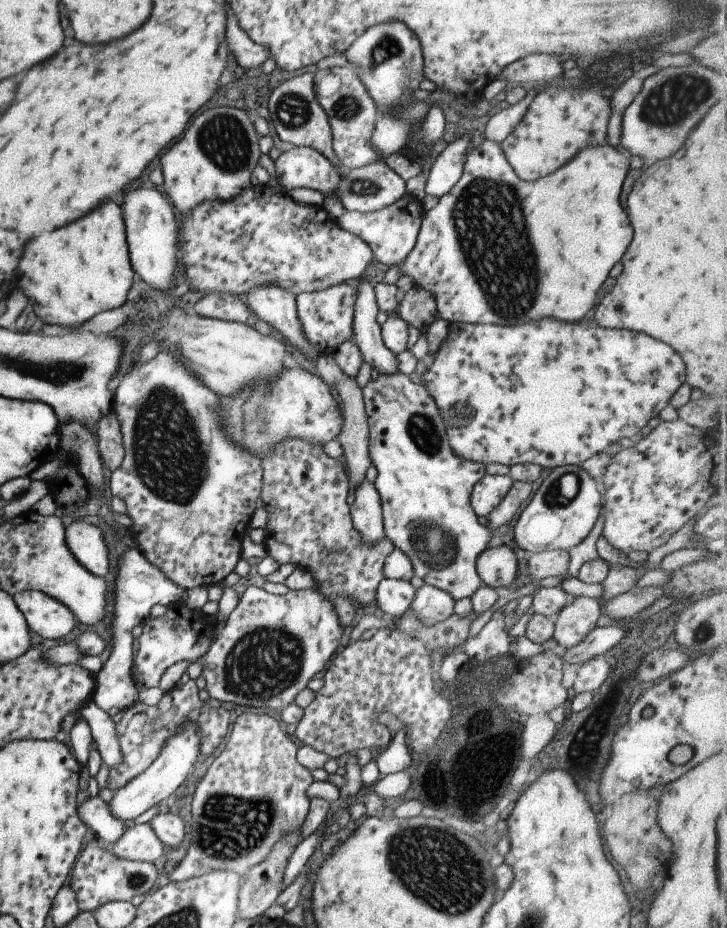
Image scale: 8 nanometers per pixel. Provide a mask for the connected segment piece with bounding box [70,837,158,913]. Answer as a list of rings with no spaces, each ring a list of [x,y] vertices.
[[[92,839],[77,856],[72,868],[72,890],[76,890],[76,898],[80,910],[94,912],[100,906],[114,901],[132,901],[136,896],[144,896],[151,892],[152,886],[158,881],[158,869],[150,861],[129,861],[116,858],[109,846]]]

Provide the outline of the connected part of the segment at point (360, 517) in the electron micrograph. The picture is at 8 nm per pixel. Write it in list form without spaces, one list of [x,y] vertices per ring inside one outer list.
[[[362,480],[358,486],[352,487],[355,501],[351,505],[351,517],[354,528],[360,532],[360,538],[371,547],[379,548],[380,540],[384,540],[384,523],[381,509],[381,496],[374,484]]]

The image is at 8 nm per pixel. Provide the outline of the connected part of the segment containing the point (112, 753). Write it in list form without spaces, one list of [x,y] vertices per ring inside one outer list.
[[[93,700],[89,704],[84,704],[82,717],[90,726],[104,764],[108,768],[118,766],[122,762],[122,752],[120,752],[120,744],[118,744],[116,723],[112,722],[112,717],[98,708]]]

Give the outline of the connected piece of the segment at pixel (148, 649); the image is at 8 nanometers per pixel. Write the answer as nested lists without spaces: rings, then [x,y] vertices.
[[[185,601],[166,607],[166,614],[162,618],[147,616],[140,623],[142,634],[138,639],[138,653],[132,668],[136,688],[140,691],[159,686],[162,674],[178,662],[199,662],[215,639],[216,622],[216,616],[207,617],[201,610],[192,610]]]

